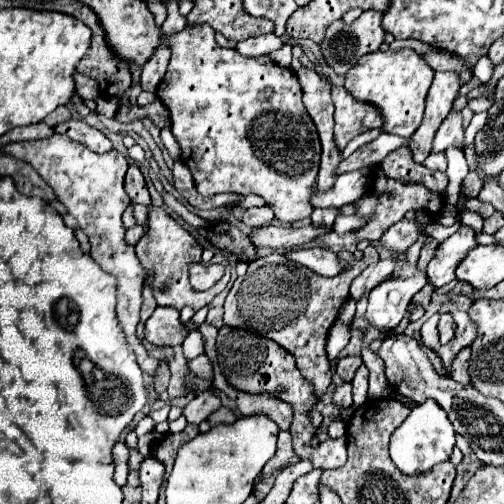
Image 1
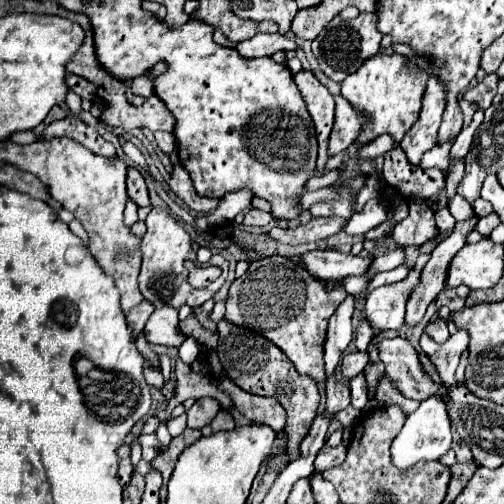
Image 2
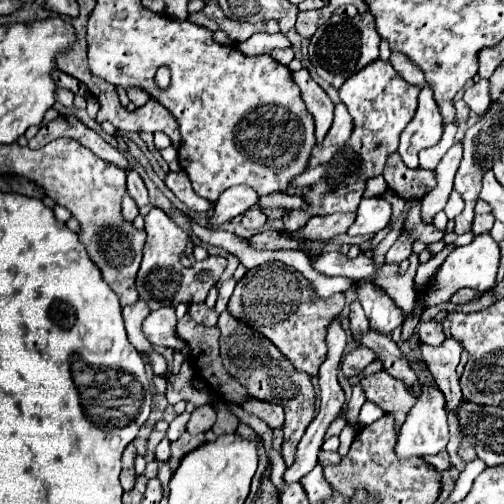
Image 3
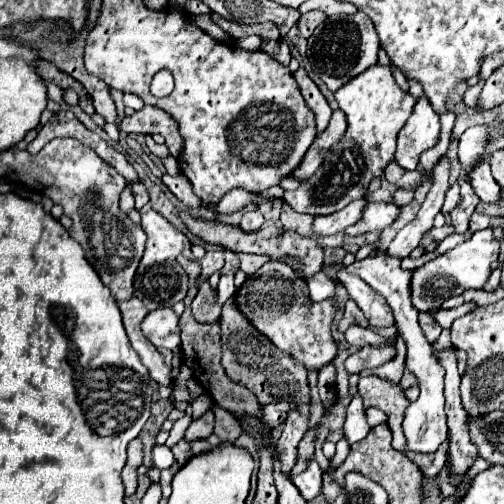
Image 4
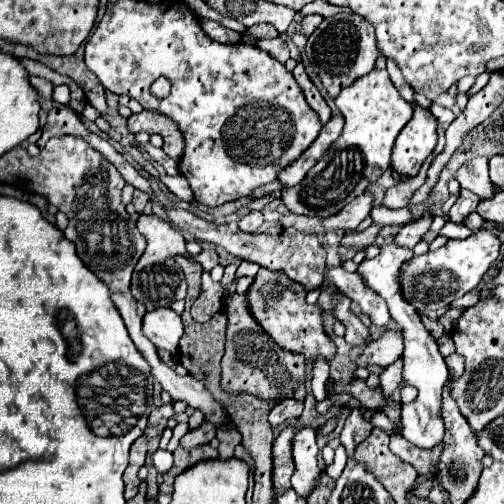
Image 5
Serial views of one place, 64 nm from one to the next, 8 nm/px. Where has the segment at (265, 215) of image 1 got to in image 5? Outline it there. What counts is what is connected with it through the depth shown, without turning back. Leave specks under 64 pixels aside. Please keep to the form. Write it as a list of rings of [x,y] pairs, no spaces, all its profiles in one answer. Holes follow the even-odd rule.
[[[250,212],[250,214],[246,214],[246,216],[238,222],[238,226],[240,226],[240,230],[242,230],[242,232],[254,234],[254,232],[262,226],[262,222],[264,222],[262,212]]]

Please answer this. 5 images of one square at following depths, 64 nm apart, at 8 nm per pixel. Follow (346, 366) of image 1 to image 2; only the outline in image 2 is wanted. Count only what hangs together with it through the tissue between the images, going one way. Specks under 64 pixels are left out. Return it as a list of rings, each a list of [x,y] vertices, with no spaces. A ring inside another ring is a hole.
[[[352,352],[352,354],[346,354],[342,358],[342,364],[340,364],[340,370],[342,370],[342,376],[344,378],[354,378],[358,376],[360,372],[364,372],[366,364],[368,364],[368,354],[366,352]]]

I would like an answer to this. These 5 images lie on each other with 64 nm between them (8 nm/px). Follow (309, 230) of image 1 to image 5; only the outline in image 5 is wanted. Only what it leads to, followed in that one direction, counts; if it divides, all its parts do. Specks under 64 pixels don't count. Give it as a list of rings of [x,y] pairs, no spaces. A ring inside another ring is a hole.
[[[370,192],[360,194],[358,198],[354,198],[340,214],[324,218],[322,224],[328,230],[340,228],[340,230],[356,230],[358,224],[370,214],[370,210],[374,208],[374,196]]]

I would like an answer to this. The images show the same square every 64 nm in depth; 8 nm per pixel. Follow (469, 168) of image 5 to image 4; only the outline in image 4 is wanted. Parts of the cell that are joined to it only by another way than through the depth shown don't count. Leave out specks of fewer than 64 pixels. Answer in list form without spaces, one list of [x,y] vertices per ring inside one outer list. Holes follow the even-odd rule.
[[[480,160],[470,172],[468,172],[468,182],[476,196],[482,202],[496,202],[500,198],[500,186],[496,180],[492,180],[490,174],[490,164],[486,160]]]

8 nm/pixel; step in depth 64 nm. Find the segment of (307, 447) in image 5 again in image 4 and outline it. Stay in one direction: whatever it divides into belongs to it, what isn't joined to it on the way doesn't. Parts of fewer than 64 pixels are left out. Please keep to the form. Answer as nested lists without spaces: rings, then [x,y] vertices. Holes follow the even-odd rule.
[[[310,460],[308,468],[292,478],[292,484],[300,490],[304,500],[316,498],[320,494],[320,490],[322,490],[322,470],[320,470],[318,462]]]

